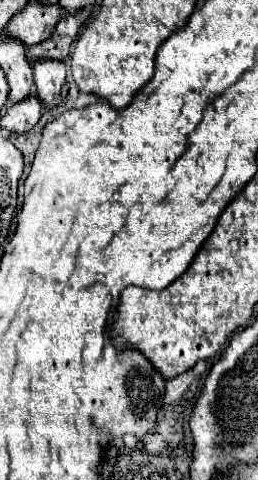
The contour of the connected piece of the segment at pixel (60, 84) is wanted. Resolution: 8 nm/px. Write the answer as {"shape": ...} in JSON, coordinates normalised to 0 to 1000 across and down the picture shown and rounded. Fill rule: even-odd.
{"shape":[[[155,123],[132,131],[132,173],[147,181],[147,202],[178,223],[217,223],[264,198],[256,144],[240,127]]]}

